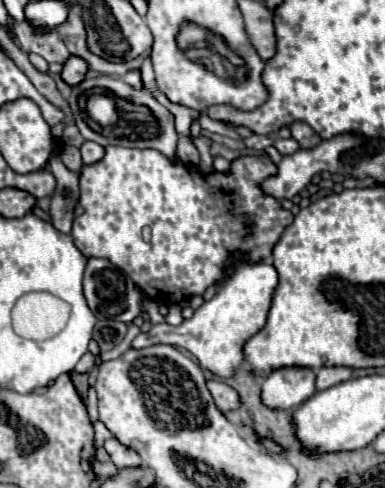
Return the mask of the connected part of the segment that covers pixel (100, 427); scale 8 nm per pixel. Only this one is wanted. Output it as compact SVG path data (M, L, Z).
M93 421L93 429L95 429L95 447L101 449L105 439L111 437L111 433L109 433L109 429L101 421Z

